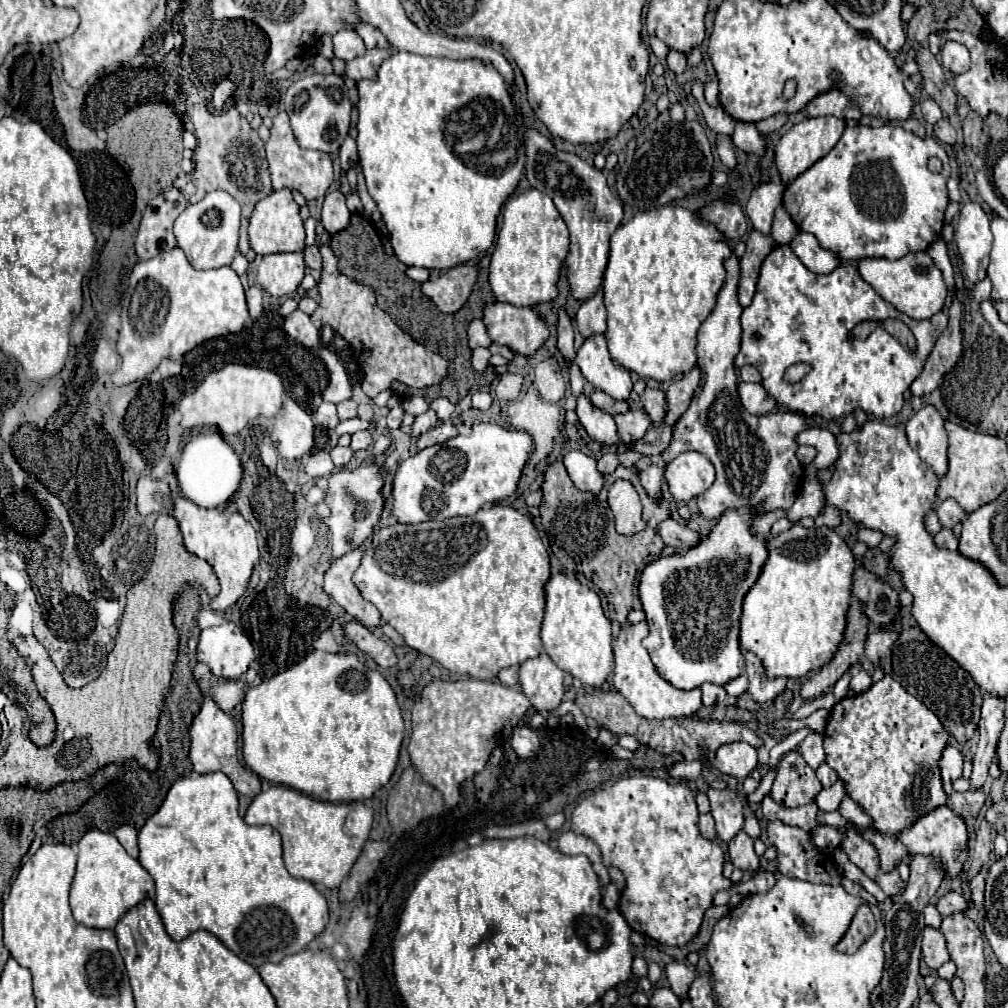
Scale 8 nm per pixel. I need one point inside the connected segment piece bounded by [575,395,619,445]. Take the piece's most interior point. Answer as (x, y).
(599, 425)

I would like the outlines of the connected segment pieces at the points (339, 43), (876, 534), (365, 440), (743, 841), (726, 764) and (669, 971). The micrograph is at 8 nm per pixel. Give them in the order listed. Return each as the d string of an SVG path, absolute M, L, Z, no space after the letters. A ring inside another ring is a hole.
M353 29L339 31L333 37L333 43L335 43L335 57L339 57L343 61L349 61L349 59L355 59L359 55L365 55L365 51L367 51L363 39Z
M859 527L859 541L867 543L867 547L877 547L883 539L883 533L881 531L875 531L875 529L867 529L867 527Z
M357 431L351 435L351 449L357 451L357 449L369 449L373 445L373 435L369 431Z
M741 831L729 843L729 859L741 871L757 871L759 869L759 857L753 851L753 839L745 831Z
M743 741L721 745L715 755L713 767L737 779L745 779L757 767L757 751Z
M667 963L665 965L665 975L669 979L669 985L673 989L673 993L679 997L679 999L687 999L687 991L695 979L695 971L689 969L687 965L683 963Z

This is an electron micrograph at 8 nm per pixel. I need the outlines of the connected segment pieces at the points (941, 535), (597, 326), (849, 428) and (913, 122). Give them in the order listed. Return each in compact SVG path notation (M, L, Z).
M941 529L941 531L933 537L933 541L935 541L935 545L937 545L939 549L951 549L951 551L957 549L957 539L955 539L953 531L949 531L949 529Z
M603 287L595 291L593 297L585 299L577 311L577 325L581 335L589 335L589 331L607 331L605 323L605 305L603 305Z
M863 413L861 419L855 419L855 415L849 415L849 417L845 417L845 421L843 421L843 425L841 425L841 431L843 431L843 433L853 433L853 431L859 429L865 421L867 421L867 419L865 419L865 413Z
M907 119L907 121L901 121L899 123L903 129L907 129L907 131L911 131L913 135L917 135L917 137L927 137L927 133L925 133L925 127L923 127L923 123L919 123L917 119Z

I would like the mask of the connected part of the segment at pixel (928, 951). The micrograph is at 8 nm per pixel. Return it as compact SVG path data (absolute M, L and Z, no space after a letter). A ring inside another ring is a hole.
M933 927L923 929L923 961L931 969L939 969L945 961L949 961L945 937L941 935L939 929L933 929Z

